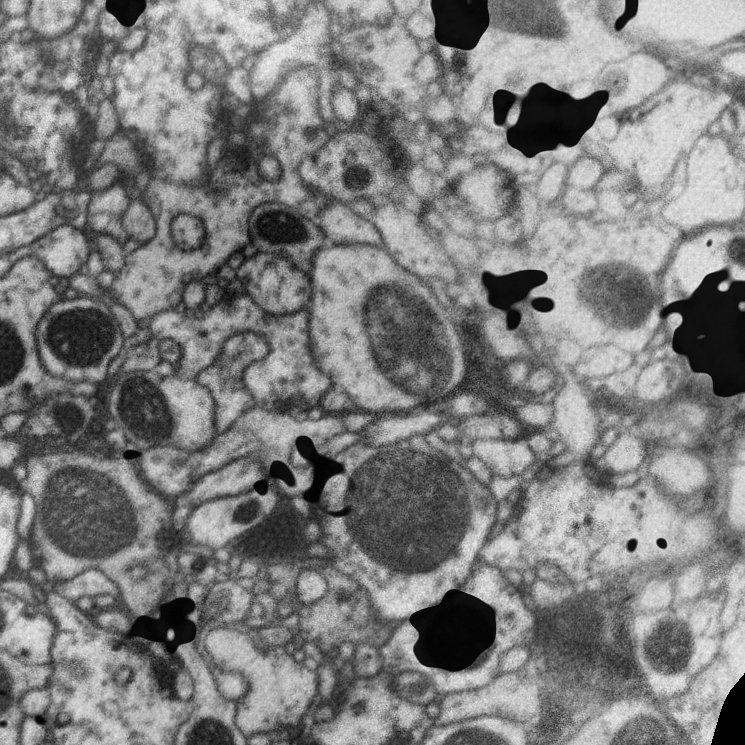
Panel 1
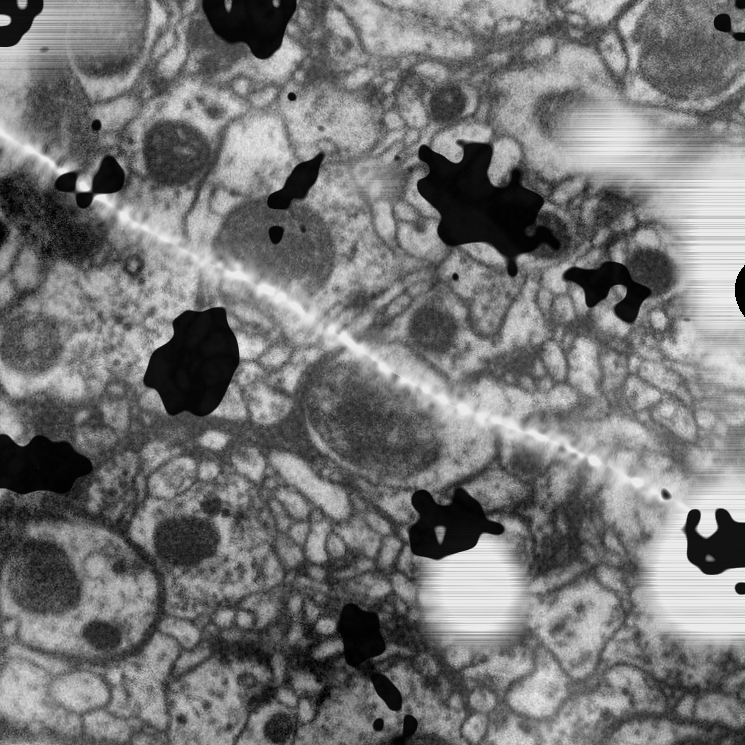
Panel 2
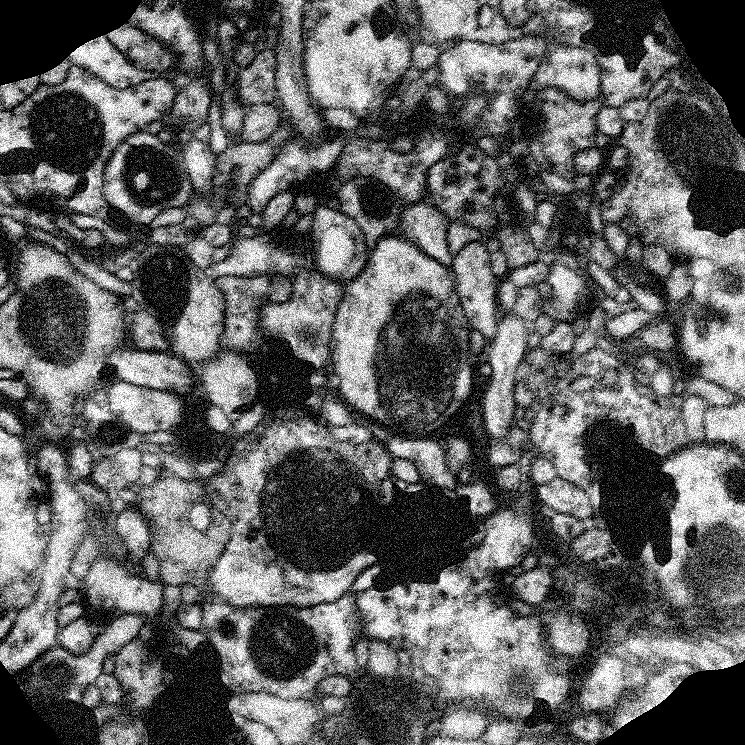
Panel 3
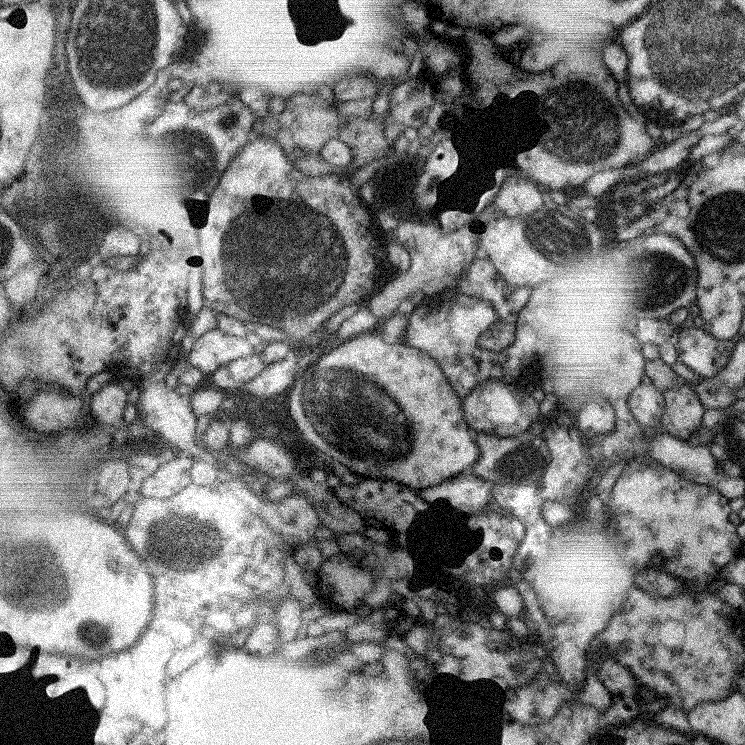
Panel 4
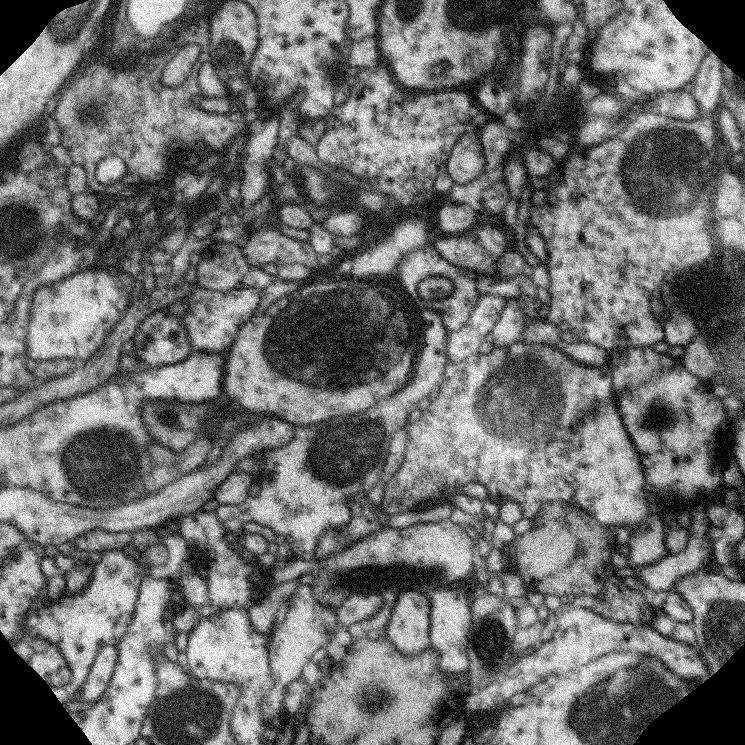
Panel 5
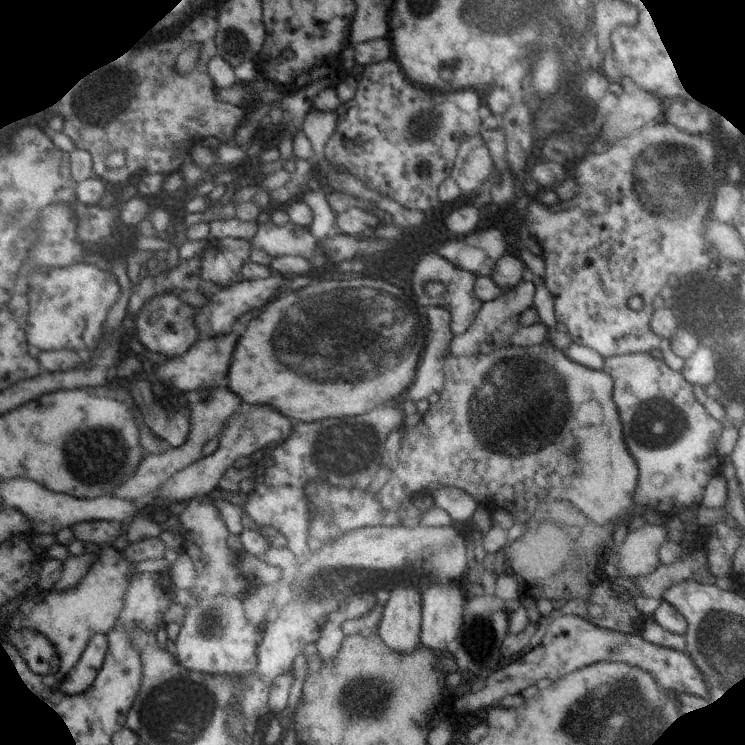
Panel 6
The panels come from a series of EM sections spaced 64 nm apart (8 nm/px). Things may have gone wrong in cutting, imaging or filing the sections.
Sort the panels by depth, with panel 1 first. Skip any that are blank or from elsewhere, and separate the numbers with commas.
1, 4, 3, 2, 6, 5

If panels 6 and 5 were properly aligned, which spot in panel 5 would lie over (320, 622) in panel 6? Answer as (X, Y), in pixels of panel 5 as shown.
(328, 624)

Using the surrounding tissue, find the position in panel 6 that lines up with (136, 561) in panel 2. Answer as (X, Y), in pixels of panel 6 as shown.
(445, 75)

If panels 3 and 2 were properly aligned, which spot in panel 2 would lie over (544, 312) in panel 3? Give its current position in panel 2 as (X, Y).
(346, 554)

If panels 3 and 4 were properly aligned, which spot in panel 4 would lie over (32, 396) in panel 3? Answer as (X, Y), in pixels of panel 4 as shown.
(522, 66)

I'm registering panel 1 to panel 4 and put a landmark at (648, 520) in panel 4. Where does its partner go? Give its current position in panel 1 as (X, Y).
(184, 123)

